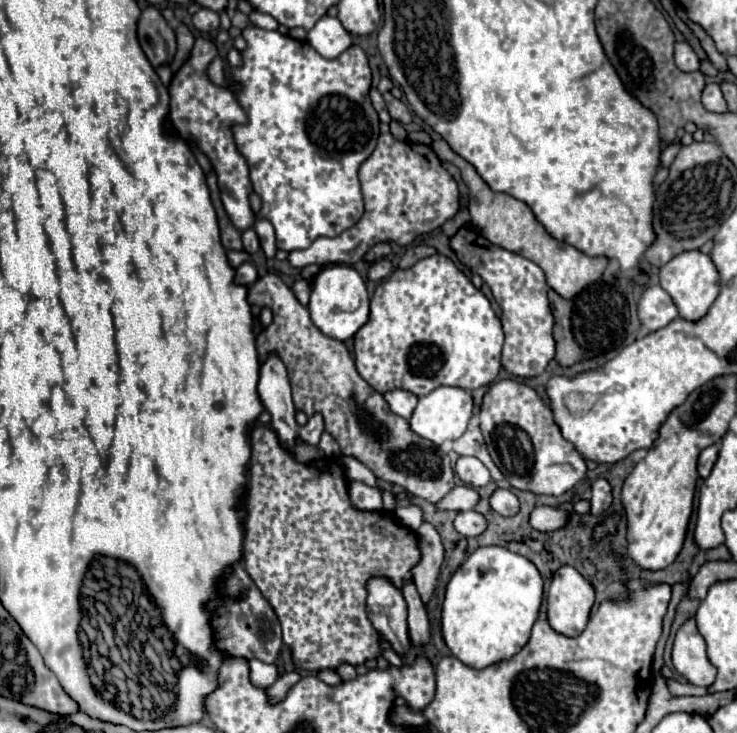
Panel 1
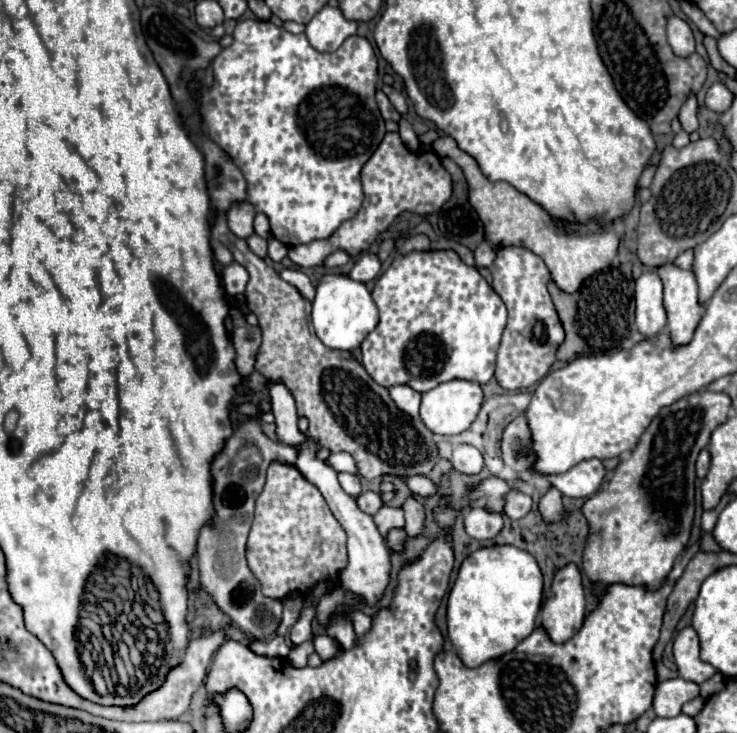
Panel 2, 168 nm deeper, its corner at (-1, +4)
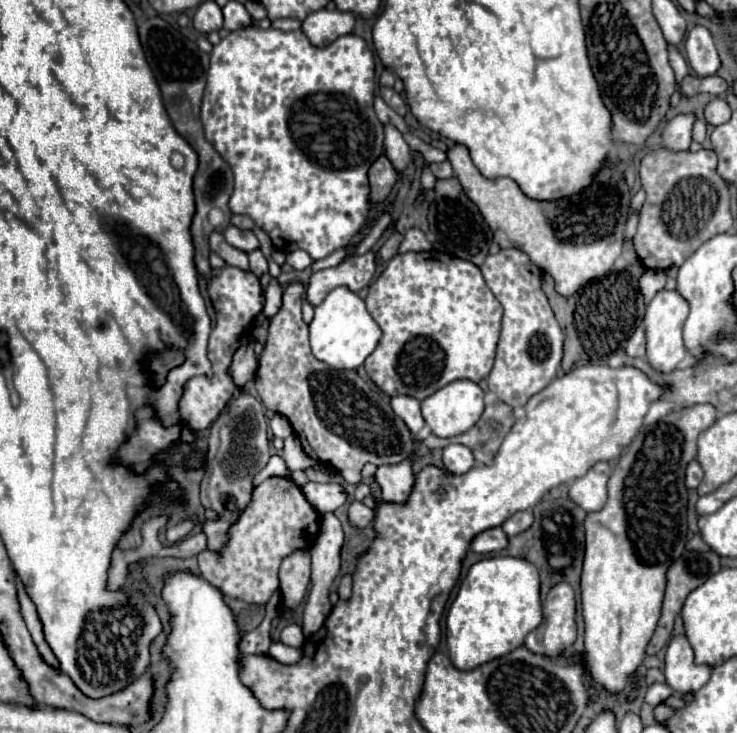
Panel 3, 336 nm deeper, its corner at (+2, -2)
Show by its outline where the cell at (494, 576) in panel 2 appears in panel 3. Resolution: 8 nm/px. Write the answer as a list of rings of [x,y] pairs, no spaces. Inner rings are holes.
[[[513,556],[485,558],[471,566],[447,612],[449,658],[459,670],[473,670],[523,646],[525,636],[539,624],[541,598],[537,568],[531,562]]]

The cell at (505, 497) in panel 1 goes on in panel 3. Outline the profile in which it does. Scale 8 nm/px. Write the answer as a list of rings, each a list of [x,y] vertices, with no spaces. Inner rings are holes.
[[[523,510],[523,512],[513,514],[513,518],[509,518],[503,524],[503,530],[511,538],[511,536],[517,536],[517,534],[525,532],[527,528],[531,528],[531,524],[533,524],[533,512],[531,510]]]

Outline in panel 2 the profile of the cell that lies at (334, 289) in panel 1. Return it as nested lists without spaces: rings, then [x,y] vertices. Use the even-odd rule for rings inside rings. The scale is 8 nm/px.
[[[326,274],[316,286],[316,298],[312,302],[312,324],[316,336],[336,350],[354,350],[378,324],[378,308],[362,282],[352,280],[346,274]]]

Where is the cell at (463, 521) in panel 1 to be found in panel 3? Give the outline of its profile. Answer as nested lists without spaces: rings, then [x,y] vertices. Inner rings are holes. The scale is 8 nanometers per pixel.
[[[501,528],[485,530],[471,542],[471,550],[479,552],[479,554],[491,554],[491,552],[499,552],[503,548],[507,548],[507,536]]]

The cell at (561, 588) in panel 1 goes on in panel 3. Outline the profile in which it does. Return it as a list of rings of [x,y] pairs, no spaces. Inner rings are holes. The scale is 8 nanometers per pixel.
[[[561,582],[549,590],[543,602],[541,626],[525,638],[525,648],[555,658],[571,650],[575,636],[575,594],[569,584]]]

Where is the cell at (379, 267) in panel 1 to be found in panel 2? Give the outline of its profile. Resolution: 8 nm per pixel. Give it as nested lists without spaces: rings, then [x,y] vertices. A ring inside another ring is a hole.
[[[364,252],[364,254],[356,260],[356,264],[354,264],[354,268],[348,272],[348,276],[350,276],[352,280],[358,280],[358,282],[368,282],[368,280],[374,280],[374,278],[380,274],[380,268],[382,268],[382,264],[380,264],[378,256],[372,254],[372,252]]]

